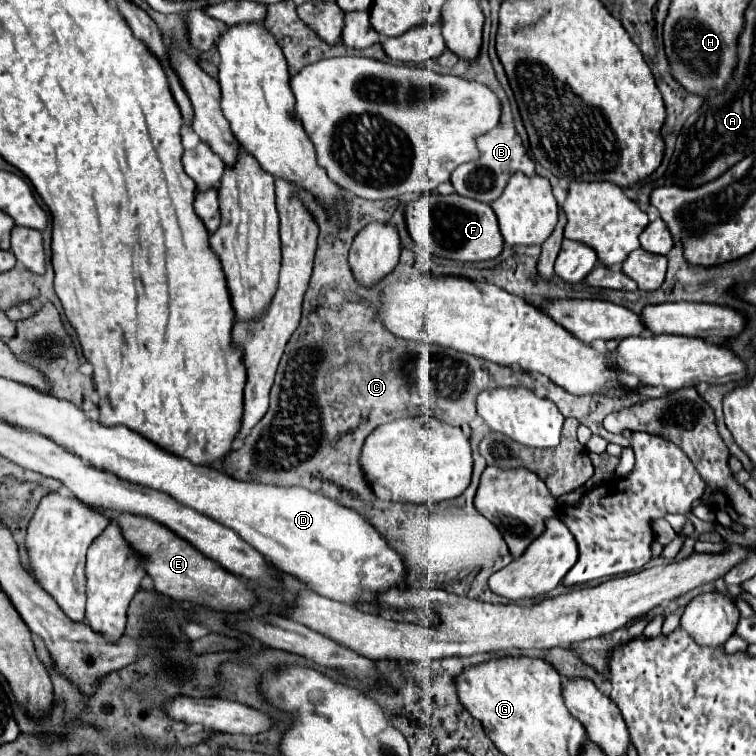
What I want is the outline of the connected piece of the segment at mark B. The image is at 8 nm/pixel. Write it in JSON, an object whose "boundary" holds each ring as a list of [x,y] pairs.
{"boundary":[[[498,125],[498,127],[490,129],[488,133],[476,137],[476,147],[480,151],[478,161],[470,161],[470,163],[460,165],[456,171],[452,171],[452,177],[450,177],[450,183],[454,185],[456,193],[462,197],[482,201],[482,203],[492,203],[502,195],[508,179],[516,171],[522,171],[526,175],[534,175],[534,161],[530,159],[520,135],[512,127]]]}

